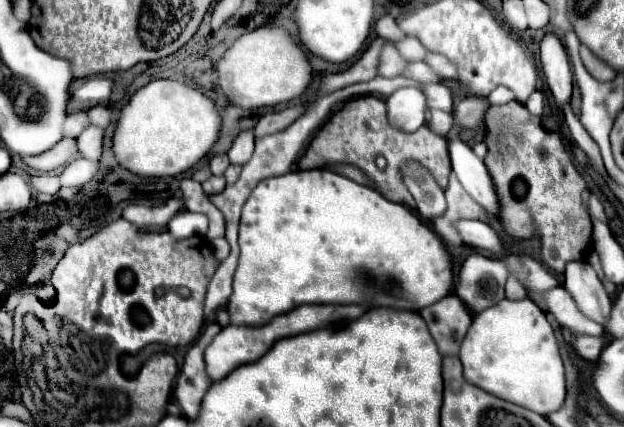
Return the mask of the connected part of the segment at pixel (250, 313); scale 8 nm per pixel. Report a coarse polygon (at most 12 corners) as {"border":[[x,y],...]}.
{"border":[[328,169],[264,179],[226,311],[420,311],[446,247]]}

